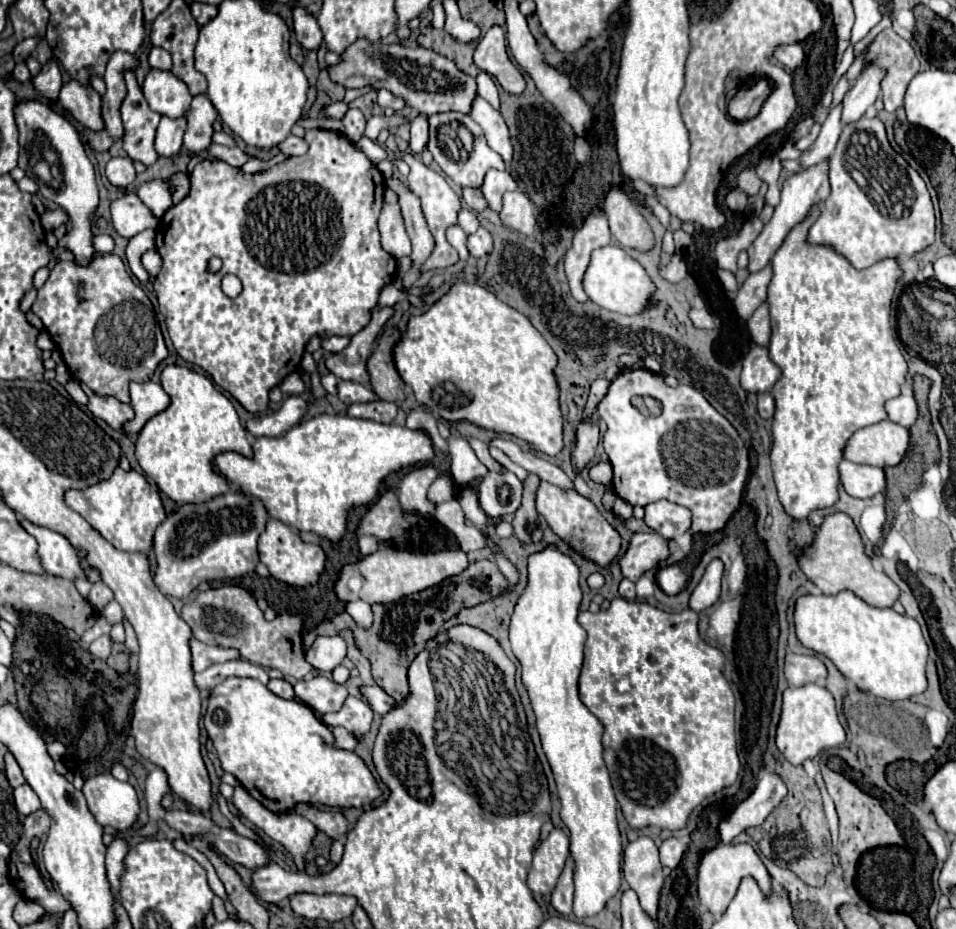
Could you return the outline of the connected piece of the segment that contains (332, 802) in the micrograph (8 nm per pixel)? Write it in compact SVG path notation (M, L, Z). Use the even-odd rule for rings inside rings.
M226 678L218 684L208 700L204 714L204 728L208 738L214 742L220 766L224 772L236 776L236 780L256 798L264 808L276 814L286 814L298 804L324 804L332 808L364 808L372 804L382 790L366 762L350 750L338 750L334 746L334 736L328 726L314 714L314 710L298 700L284 700L272 694L264 684L254 678Z

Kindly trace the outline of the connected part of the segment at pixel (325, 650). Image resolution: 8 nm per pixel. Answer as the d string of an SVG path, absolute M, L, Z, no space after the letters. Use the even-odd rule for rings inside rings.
M320 636L306 652L306 662L320 672L332 672L346 658L346 644L340 636Z

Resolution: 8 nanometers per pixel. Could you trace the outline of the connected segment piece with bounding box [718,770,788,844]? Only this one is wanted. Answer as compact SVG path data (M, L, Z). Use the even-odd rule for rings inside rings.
M761 770L750 798L738 804L738 808L726 820L720 822L718 834L722 842L730 844L732 838L742 834L744 830L760 826L768 818L768 814L776 806L780 806L780 802L784 802L786 794L788 794L788 788L776 772Z

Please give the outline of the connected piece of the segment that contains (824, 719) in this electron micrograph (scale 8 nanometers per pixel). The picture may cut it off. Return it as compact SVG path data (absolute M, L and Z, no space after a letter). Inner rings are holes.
M808 684L802 688L786 688L782 716L776 730L778 750L788 762L800 766L804 760L816 758L826 748L838 748L846 742L846 732L838 720L838 710L834 696L818 684Z

